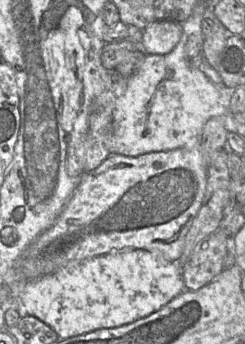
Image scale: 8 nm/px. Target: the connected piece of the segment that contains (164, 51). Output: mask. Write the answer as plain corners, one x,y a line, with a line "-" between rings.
152,23
142,31
141,49
146,55
167,55
175,49
182,34
182,25
179,23

